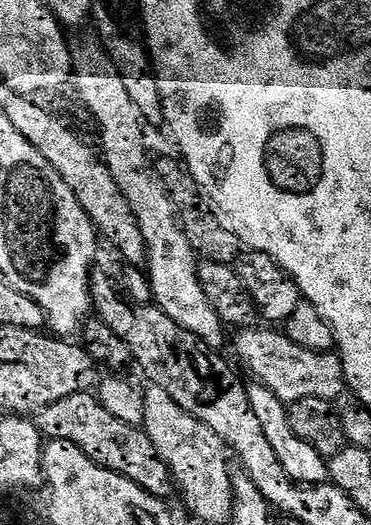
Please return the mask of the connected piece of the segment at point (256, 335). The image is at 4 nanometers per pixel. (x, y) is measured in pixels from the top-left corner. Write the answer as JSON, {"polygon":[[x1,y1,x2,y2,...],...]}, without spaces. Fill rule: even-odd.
{"polygon":[[249,324,238,329,233,338,233,346,237,349,237,358,254,374,256,381,262,386,271,388,280,398,315,397,336,403,338,396,346,393,345,373,341,363,341,355,324,350,308,350,293,343,285,332,277,328,260,330,257,324]]}

